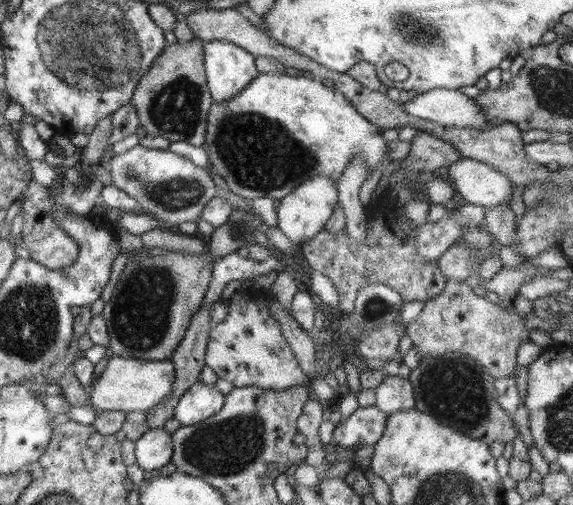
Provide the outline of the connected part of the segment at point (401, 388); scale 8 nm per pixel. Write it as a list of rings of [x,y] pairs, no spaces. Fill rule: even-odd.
[[[386,375],[375,388],[376,404],[387,415],[414,409],[415,394],[410,379]]]

